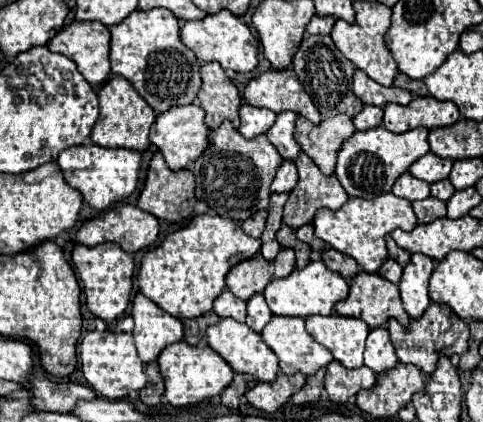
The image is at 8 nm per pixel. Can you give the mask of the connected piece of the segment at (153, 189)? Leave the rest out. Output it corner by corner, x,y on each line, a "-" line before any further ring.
156,151
150,165
148,165
148,171
146,171
146,181
144,181
144,187
142,187
140,197
138,197
138,207
142,211
156,215
158,219
166,219
166,221
176,223
178,219
182,221
182,219
192,217
194,203
196,203
196,197
194,197
194,175
192,175
192,171
188,171
188,169
172,171
166,165
162,153

